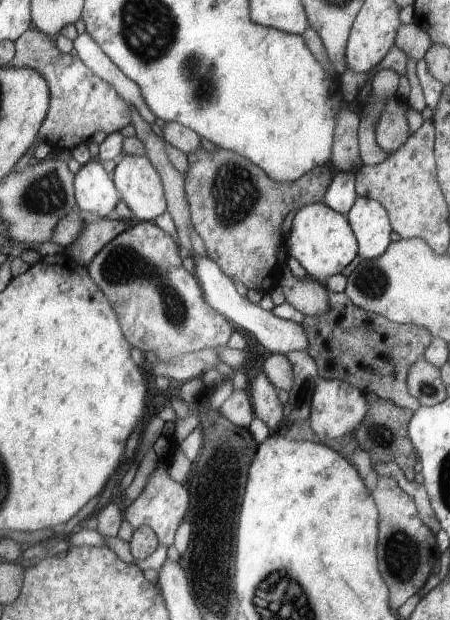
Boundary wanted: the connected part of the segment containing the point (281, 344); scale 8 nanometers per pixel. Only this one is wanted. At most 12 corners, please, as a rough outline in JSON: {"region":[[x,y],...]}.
{"region":[[190,255],[203,296],[267,351],[307,351],[302,324],[242,297],[212,258]]}

